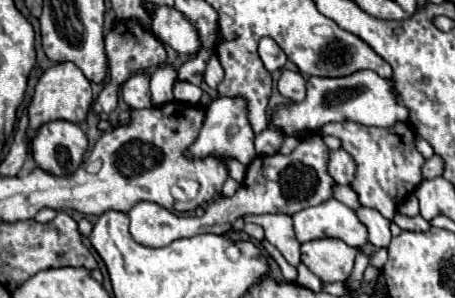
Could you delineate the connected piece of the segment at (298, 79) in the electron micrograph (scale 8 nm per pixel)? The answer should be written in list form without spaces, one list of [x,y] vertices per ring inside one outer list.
[[[283,71],[281,79],[277,83],[279,93],[289,99],[289,101],[303,101],[305,97],[305,85],[307,85],[307,77],[297,73],[297,71]]]

